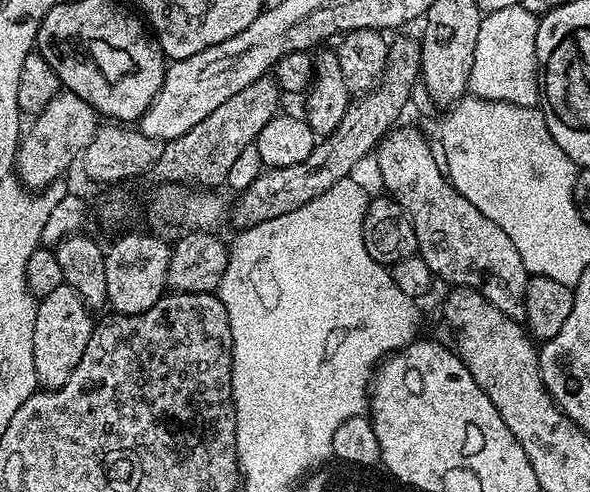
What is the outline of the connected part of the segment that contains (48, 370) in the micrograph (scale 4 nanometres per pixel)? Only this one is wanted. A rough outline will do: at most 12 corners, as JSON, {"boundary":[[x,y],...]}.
{"boundary":[[67,285],[38,301],[35,376],[57,390],[83,360],[95,318]]}

